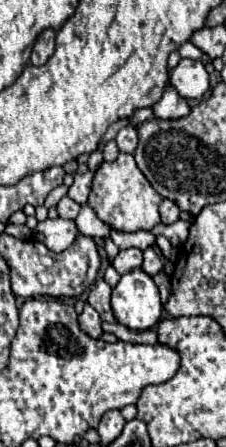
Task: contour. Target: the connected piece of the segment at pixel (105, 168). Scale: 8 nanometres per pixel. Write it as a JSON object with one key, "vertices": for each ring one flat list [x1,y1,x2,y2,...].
{"vertices":[[119,154,115,162,103,162,97,168,87,204,111,228,121,232,137,232,151,230,155,224,159,224,161,202,163,198,151,188,147,178,141,174,141,170,135,164,135,158,131,154]]}

